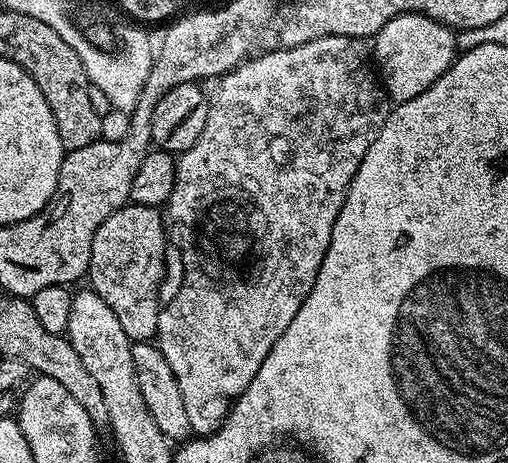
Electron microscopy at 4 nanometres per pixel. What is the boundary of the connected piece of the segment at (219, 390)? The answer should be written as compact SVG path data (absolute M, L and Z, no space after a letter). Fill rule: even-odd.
M323 37L301 45L269 49L245 60L215 82L216 90L211 90L208 98L206 127L202 127L198 143L176 157L174 185L162 206L162 216L165 234L180 251L184 279L168 306L157 312L154 341L162 355L166 355L174 379L178 379L178 391L193 434L212 433L224 422L236 399L250 387L250 379L258 375L262 359L278 343L278 335L292 325L298 307L310 295L314 279L318 279L350 183L390 112L389 98L364 45L363 40L354 37ZM236 219L242 219L244 225L248 223L244 219L254 219L250 221L252 229L262 229L262 235L270 243L270 257L284 255L284 261L268 261L266 277L262 277L264 283L250 285L256 287L254 293L260 291L258 297L220 297L204 289L204 265L196 255L206 255L224 229L236 229ZM282 289L290 289L290 295L262 295L262 291Z

